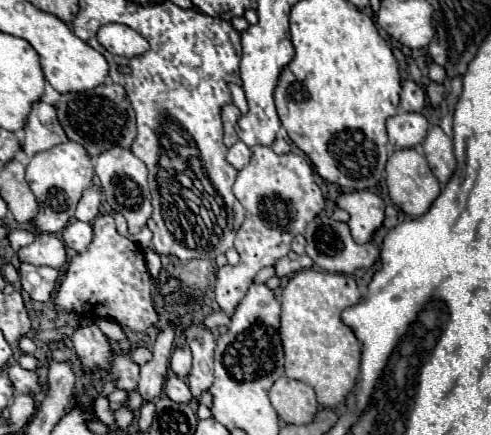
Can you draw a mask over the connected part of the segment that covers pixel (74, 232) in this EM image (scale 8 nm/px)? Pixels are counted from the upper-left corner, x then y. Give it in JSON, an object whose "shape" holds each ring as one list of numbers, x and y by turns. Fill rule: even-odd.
{"shape":[[73,220,65,230,63,230,63,242,73,248,75,252,85,252,93,240,93,228,87,222]]}

